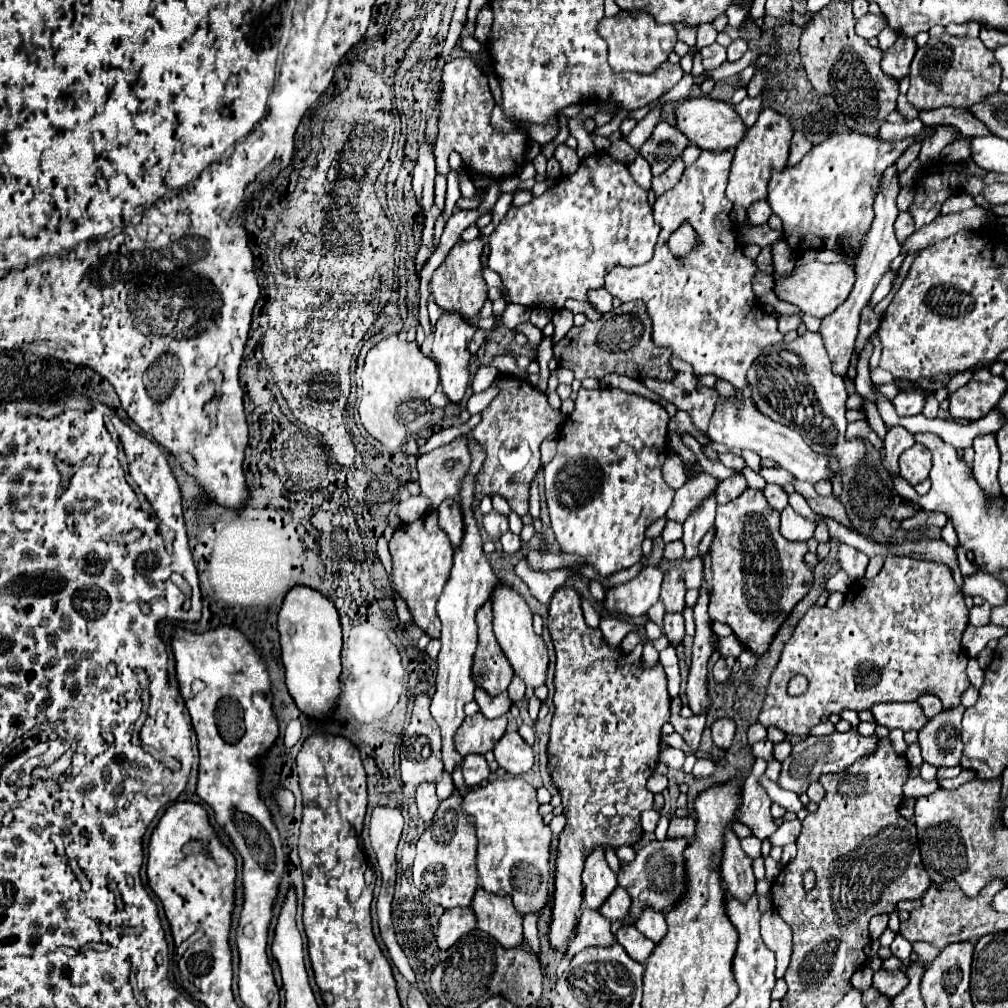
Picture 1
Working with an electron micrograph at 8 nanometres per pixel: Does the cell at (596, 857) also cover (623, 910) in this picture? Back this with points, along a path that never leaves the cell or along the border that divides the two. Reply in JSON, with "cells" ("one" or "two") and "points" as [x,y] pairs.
{"cells":"two","points":[[599,911],[603,907],[603,904],[606,904],[607,898],[611,896],[611,894],[615,891],[615,888],[617,888],[618,885]]}

